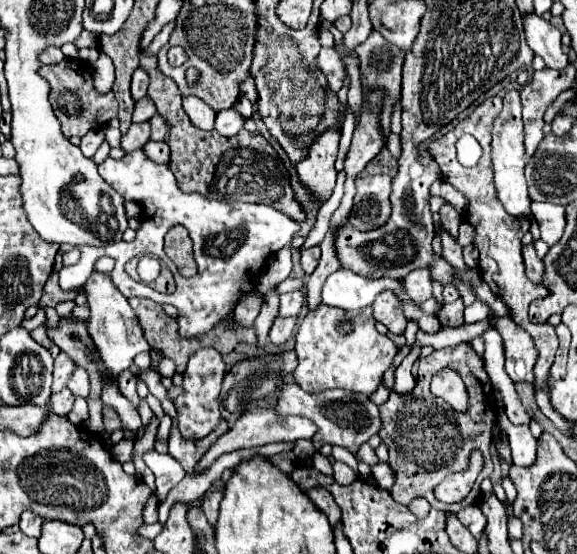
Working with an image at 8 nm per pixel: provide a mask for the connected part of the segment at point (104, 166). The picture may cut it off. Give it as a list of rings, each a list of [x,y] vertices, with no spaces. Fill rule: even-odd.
[[[141,149],[127,153],[123,159],[111,159],[107,157],[99,165],[101,177],[127,201],[139,201],[143,207],[141,215],[141,227],[137,231],[137,237],[131,243],[115,243],[115,245],[103,245],[103,247],[89,247],[89,245],[61,245],[61,255],[69,253],[71,249],[81,251],[81,261],[73,267],[63,267],[59,271],[59,285],[67,285],[67,281],[79,281],[79,285],[85,283],[89,277],[95,259],[107,255],[117,261],[111,277],[117,283],[117,289],[129,299],[129,297],[147,297],[159,305],[173,305],[183,319],[177,319],[179,333],[183,337],[193,337],[207,333],[213,325],[217,325],[221,319],[227,317],[227,313],[235,307],[235,301],[239,301],[245,293],[253,291],[259,281],[259,269],[263,269],[265,261],[275,255],[279,249],[291,243],[291,239],[299,233],[301,225],[287,217],[285,213],[279,213],[273,207],[257,205],[257,203],[227,203],[227,201],[215,201],[207,199],[201,193],[181,193],[177,187],[175,175],[171,173],[171,167],[167,163],[155,163],[151,161]],[[173,225],[183,225],[189,231],[189,237],[193,241],[194,259],[197,261],[197,275],[195,277],[181,277],[175,269],[175,263],[165,255],[163,251],[163,237]],[[141,255],[157,255],[165,265],[171,269],[177,291],[173,295],[161,295],[144,283],[139,283],[130,278],[125,271],[125,264],[133,257]]]

